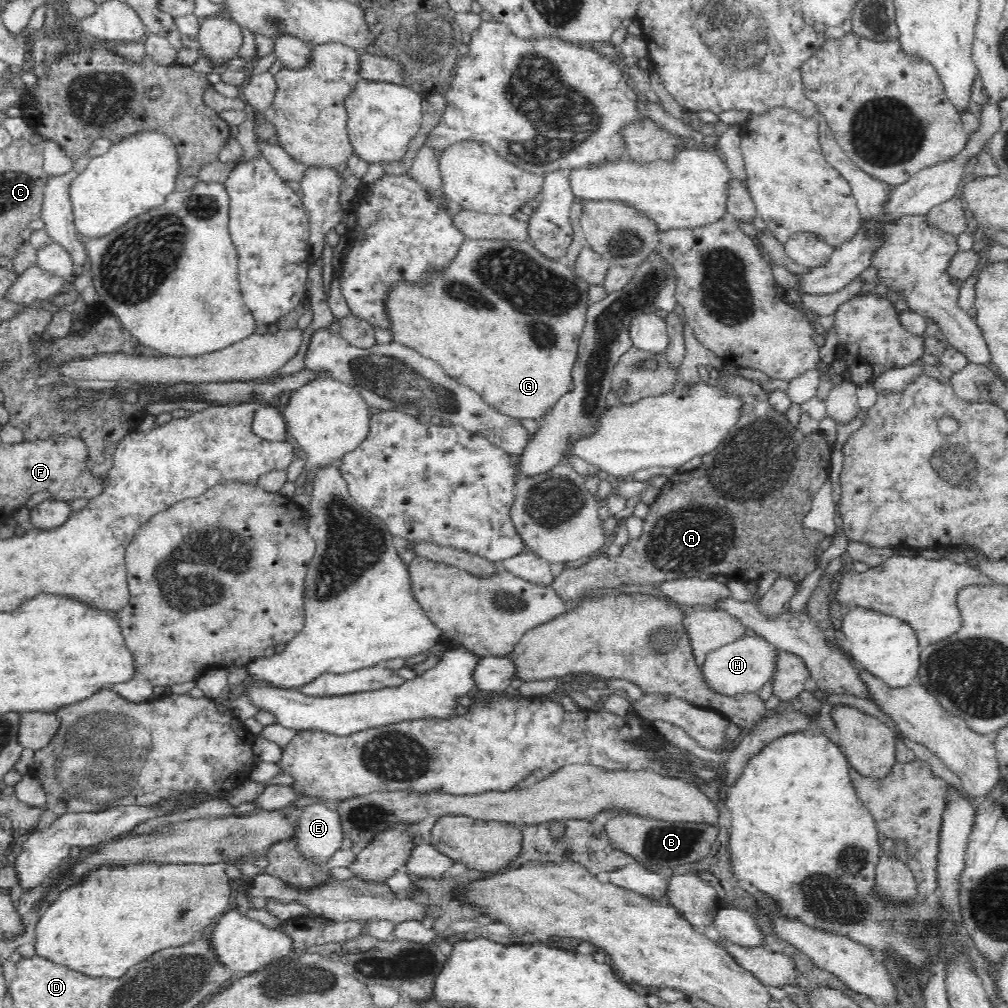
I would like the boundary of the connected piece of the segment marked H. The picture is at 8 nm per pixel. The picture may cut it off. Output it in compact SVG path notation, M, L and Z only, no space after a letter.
M744 633L736 640L711 650L705 658L701 671L708 685L722 694L758 693L774 675L778 664L778 652L779 648L770 641Z

